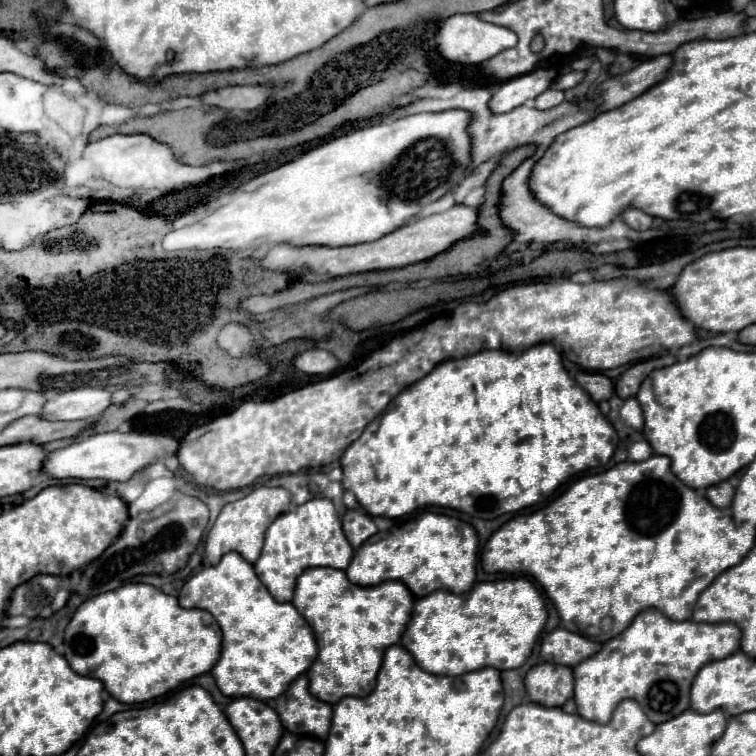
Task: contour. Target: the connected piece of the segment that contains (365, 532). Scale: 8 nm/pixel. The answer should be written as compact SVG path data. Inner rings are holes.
M348 510L342 516L342 528L344 528L344 534L354 550L360 548L360 544L364 540L368 540L370 536L374 536L378 532L376 524L372 522L372 516L368 516L360 510Z

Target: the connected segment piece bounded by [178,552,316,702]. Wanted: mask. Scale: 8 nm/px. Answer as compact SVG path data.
M228 552L218 566L208 566L192 576L178 600L182 608L208 610L220 624L224 634L222 654L212 676L226 696L274 700L316 660L316 640L308 622L296 612L294 604L276 602L256 576L254 566L238 552Z

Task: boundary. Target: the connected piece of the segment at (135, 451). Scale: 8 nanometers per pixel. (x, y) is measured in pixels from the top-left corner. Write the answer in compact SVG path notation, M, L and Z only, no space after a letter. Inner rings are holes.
M106 432L106 434L92 434L86 440L78 440L70 446L52 450L44 462L42 472L50 478L102 478L102 480L130 480L132 474L154 460L162 460L168 454L176 454L176 444L172 436L158 436L158 434L142 434L142 432Z

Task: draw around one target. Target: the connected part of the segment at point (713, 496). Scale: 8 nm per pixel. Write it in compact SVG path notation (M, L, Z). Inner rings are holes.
M720 482L714 484L706 490L706 496L712 504L716 504L716 508L728 508L732 504L732 496L734 496L734 488L730 482Z

